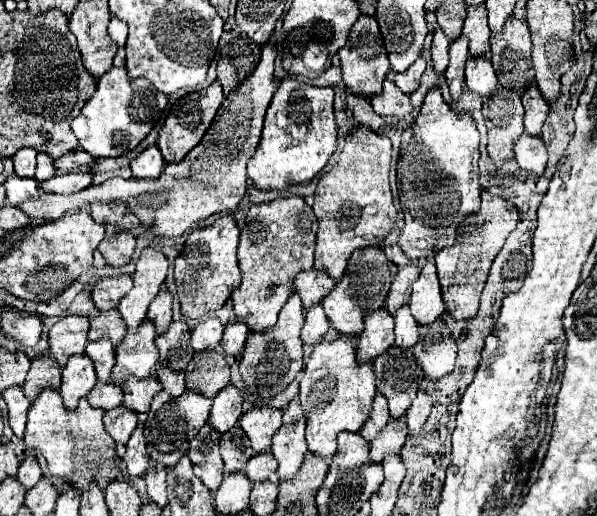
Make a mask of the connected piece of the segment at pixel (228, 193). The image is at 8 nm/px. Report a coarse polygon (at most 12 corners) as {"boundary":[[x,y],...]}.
{"boundary":[[274,42],[204,134],[160,178],[110,178],[82,198],[20,204],[56,220],[124,202],[142,228],[178,238],[234,212],[274,96]]}

